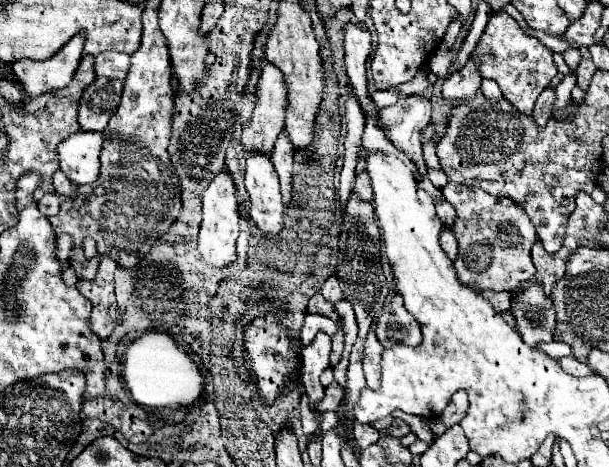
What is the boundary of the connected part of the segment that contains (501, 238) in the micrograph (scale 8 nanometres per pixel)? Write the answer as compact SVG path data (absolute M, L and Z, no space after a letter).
M448 182L442 194L456 208L452 232L458 240L458 258L454 260L454 268L464 286L476 292L512 292L522 282L532 280L536 270L530 260L530 248L536 240L536 230L524 208L510 198L496 198L480 188L468 188L456 182Z

